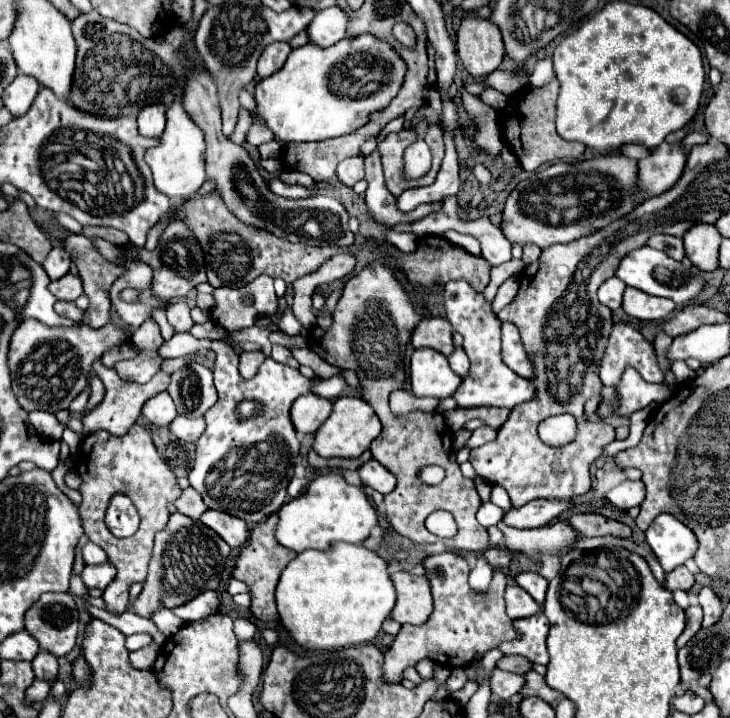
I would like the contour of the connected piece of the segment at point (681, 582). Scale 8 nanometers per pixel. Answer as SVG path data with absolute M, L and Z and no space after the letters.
M685 565L673 569L671 573L667 573L667 581L665 581L665 587L669 591L677 591L677 589L683 589L683 591L689 591L695 583L695 575L689 573L689 569Z

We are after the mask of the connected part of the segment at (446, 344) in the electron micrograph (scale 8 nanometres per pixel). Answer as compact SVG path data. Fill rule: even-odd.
M429 317L423 319L411 335L411 345L415 349L419 347L431 347L443 355L451 355L453 349L453 339L451 339L451 323L447 319L439 317Z

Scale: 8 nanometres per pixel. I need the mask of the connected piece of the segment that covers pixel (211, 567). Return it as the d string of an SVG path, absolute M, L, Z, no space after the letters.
M173 513L163 531L155 535L155 547L149 561L147 579L143 591L133 601L133 611L139 615L139 607L155 607L155 591L205 591L217 589L221 571L229 555L229 545L201 521L193 521L187 515Z

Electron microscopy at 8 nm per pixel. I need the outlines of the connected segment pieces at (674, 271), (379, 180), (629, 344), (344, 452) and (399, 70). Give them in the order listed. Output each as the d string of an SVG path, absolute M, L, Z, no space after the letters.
M641 247L639 251L631 251L631 255L627 255L619 269L617 269L617 277L629 285L629 287L635 287L647 295L655 295L655 297L665 297L665 299L671 299L675 301L679 307L685 307L691 299L695 299L701 289L705 287L705 281L699 273L691 271L691 269L685 269L681 261L675 261L671 259L667 253L663 251L657 251L657 249L651 249L651 247Z
M377 149L365 159L365 179L367 179L367 195L365 195L365 203L369 207L369 213L373 213L375 221L385 223L389 227L397 225L397 223L409 223L409 221L417 221L421 217L425 217L431 211L437 211L441 207L441 203L427 203L427 205L419 205L417 209L413 209L411 213L403 213L397 209L395 205L395 197L387 191L385 187L385 179L383 179L383 169L381 169L381 159L377 155Z
M615 323L599 365L599 379L603 385L613 387L619 383L621 373L627 367L635 367L649 383L663 383L663 371L657 363L655 347L635 327Z
M339 397L333 403L333 411L327 421L315 431L313 449L321 457L359 457L369 449L371 441L381 433L381 421L375 415L373 407L361 397Z
M341 7L319 11L307 33L313 43L293 49L285 67L271 79L261 79L255 87L259 115L275 137L287 143L325 141L355 133L371 113L383 111L391 103L407 71L407 65L389 43L373 35L347 39L347 13Z

